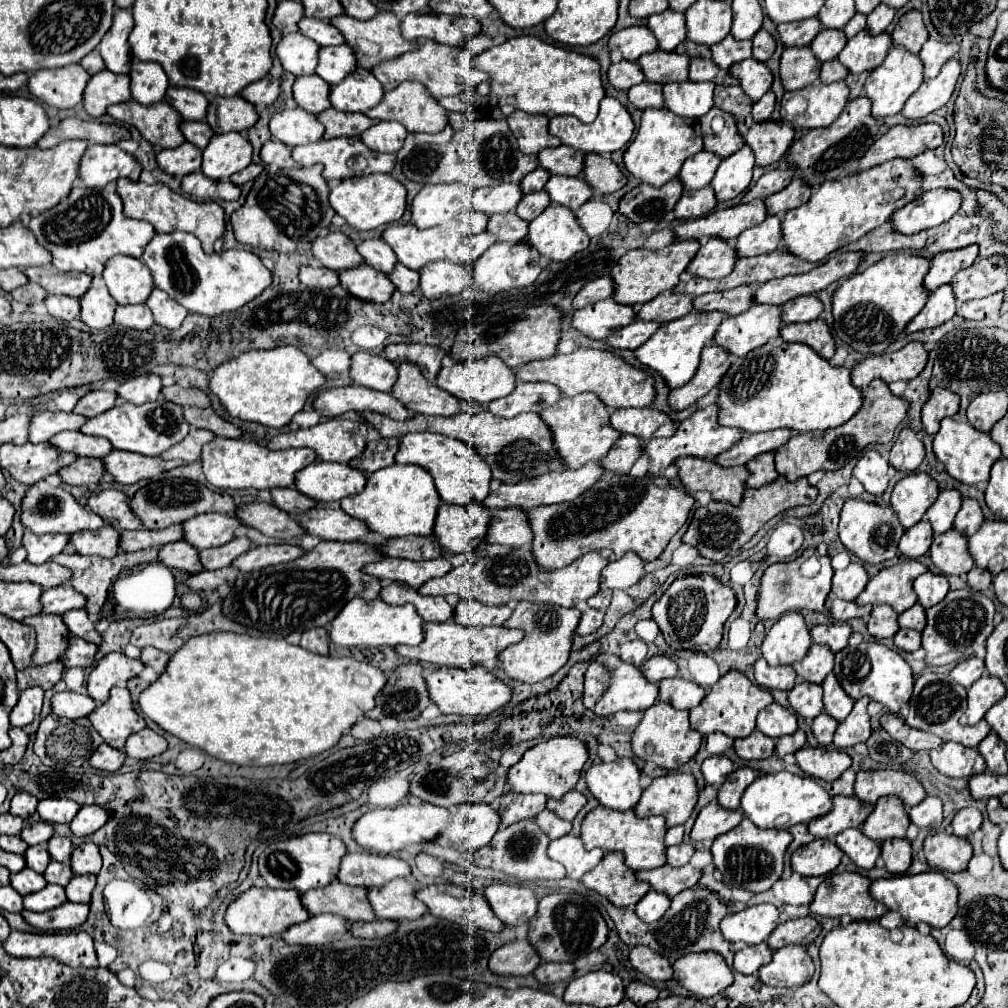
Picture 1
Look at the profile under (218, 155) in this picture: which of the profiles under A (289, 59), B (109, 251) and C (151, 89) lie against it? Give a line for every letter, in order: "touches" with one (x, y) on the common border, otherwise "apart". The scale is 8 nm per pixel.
A: apart
B: apart
C: apart

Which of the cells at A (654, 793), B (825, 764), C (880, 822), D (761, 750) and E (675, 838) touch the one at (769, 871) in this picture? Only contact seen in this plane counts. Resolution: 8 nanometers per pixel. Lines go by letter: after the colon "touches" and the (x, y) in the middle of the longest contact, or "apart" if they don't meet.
A: apart
B: apart
C: apart
D: apart
E: apart

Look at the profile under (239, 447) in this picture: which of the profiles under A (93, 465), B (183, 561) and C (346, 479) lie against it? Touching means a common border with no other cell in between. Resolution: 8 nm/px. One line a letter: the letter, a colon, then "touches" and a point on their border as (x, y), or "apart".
A: apart
B: apart
C: touches (301, 470)

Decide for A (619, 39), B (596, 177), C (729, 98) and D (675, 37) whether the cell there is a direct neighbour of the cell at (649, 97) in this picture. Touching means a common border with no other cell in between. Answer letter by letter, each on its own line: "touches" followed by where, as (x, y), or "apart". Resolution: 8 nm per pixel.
A: apart
B: apart
C: apart
D: apart

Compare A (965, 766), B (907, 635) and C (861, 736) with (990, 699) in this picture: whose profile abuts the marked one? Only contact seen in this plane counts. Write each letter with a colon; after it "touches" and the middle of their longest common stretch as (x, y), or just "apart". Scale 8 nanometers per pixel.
A: apart
B: apart
C: apart

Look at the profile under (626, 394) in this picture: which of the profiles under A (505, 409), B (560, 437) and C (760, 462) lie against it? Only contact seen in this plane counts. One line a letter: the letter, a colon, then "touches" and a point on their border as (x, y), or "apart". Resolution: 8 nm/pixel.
A: touches (544, 382)
B: touches (593, 395)
C: apart

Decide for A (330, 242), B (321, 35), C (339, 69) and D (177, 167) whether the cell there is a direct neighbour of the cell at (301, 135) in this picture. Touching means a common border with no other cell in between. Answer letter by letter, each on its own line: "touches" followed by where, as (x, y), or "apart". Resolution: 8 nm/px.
A: apart
B: apart
C: apart
D: apart

